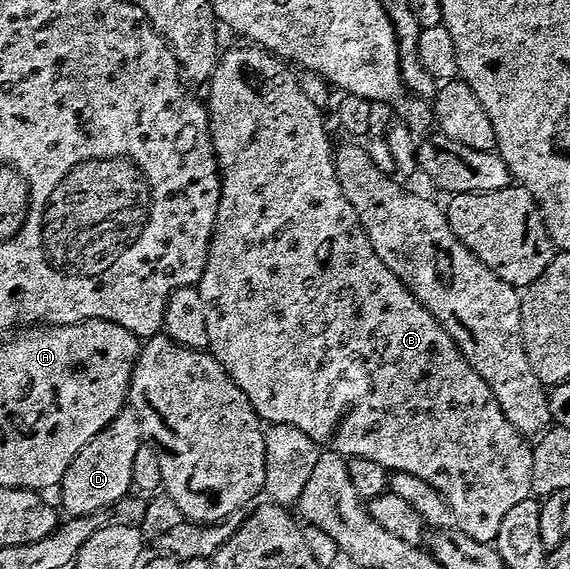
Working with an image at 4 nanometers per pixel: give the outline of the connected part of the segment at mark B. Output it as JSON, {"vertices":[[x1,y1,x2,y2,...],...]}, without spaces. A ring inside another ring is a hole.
{"vertices":[[240,45,244,46,232,46,217,57,212,77,206,83,208,127,220,169,220,199,204,271,198,283,202,308,206,310,207,349,218,360,218,364,222,364,234,384,242,388,246,400,250,400,254,412,265,423,273,426,290,424,306,432,306,436,310,436,317,447,337,450,347,459,374,460,374,464,382,464,389,472,410,472,410,476,419,476,426,480,426,484,430,484,430,488,438,488,446,504,450,504,455,529,466,532,466,536,474,536,474,540,495,543,506,512,532,494,534,460,529,439,518,428,514,428,510,420,506,420,494,392,490,392,490,384,486,384,486,380,482,380,482,376,470,368,450,332,446,332,446,328,434,320,432,313,408,291,398,276,394,276,394,272,390,272,390,268,386,268,386,264,382,264,382,260,378,260,374,248,370,248,370,240,354,208,350,208,350,200,342,196,336,175,334,142,328,139,324,118,320,115,321,107,310,100,310,96,306,96,300,87,299,77,295,73,292,75,293,67,268,53,262,46],[252,73,264,77,257,86,248,83,247,74]]}

